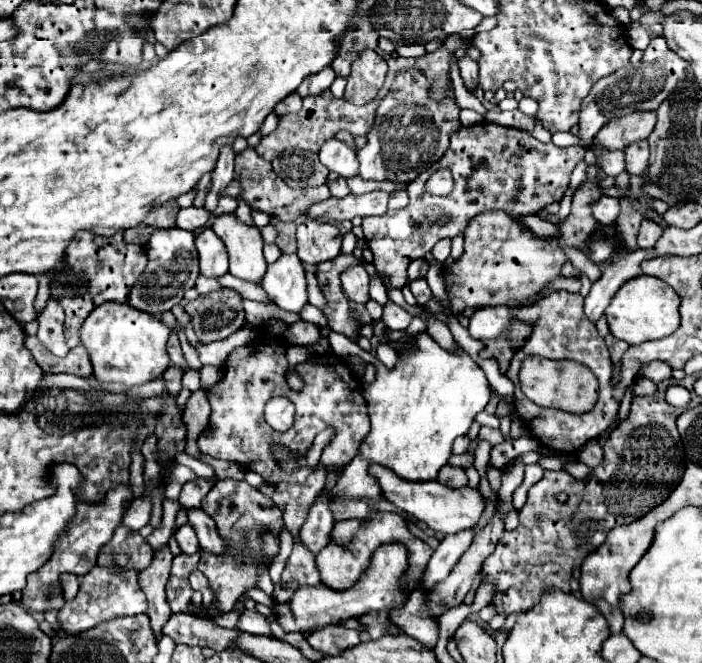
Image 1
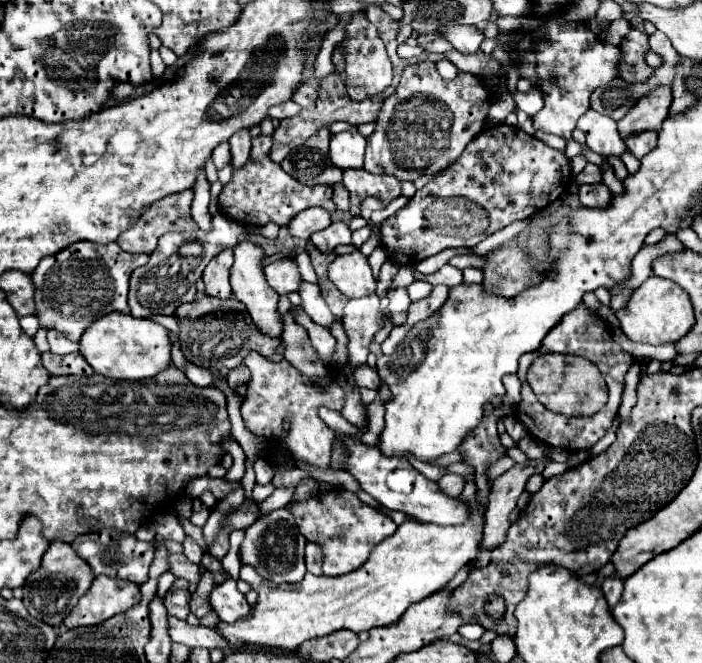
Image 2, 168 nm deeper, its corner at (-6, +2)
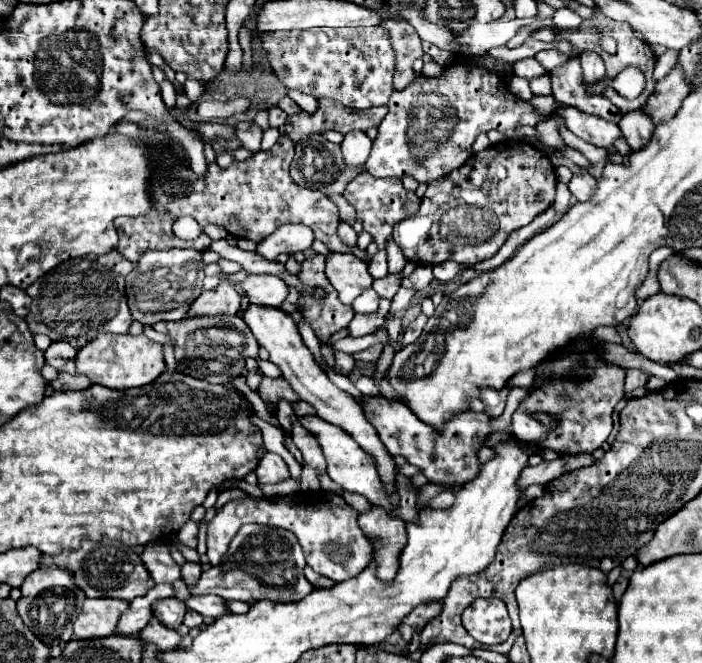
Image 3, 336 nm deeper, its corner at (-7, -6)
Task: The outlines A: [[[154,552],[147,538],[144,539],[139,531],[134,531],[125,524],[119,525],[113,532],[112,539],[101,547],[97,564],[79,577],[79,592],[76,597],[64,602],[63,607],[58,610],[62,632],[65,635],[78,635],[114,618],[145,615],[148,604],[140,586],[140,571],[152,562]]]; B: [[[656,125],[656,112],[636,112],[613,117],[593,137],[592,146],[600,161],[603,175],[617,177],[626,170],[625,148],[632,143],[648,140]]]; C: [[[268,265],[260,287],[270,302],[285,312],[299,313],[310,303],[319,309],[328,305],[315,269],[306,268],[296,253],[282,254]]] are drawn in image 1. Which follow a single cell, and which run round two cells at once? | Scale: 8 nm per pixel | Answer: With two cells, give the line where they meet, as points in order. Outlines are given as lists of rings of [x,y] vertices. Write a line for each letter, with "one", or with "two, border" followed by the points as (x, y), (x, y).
A: two, border (97, 564), (115, 564), (124, 568), (132, 568), (139, 572)
B: two, border (592, 146), (609, 151), (623, 150)
C: two, border (307, 269), (305, 271), (305, 278), (309, 302)

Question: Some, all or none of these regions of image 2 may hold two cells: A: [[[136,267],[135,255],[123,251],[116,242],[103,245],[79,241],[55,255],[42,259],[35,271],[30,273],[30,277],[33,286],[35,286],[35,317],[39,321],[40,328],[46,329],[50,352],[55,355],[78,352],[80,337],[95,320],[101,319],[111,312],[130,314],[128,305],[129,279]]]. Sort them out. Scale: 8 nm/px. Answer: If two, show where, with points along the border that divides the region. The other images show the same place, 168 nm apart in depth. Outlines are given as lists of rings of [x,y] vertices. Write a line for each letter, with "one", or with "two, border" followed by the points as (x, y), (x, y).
A: two, border (46, 330), (50, 328), (58, 329), (68, 338), (77, 342)

